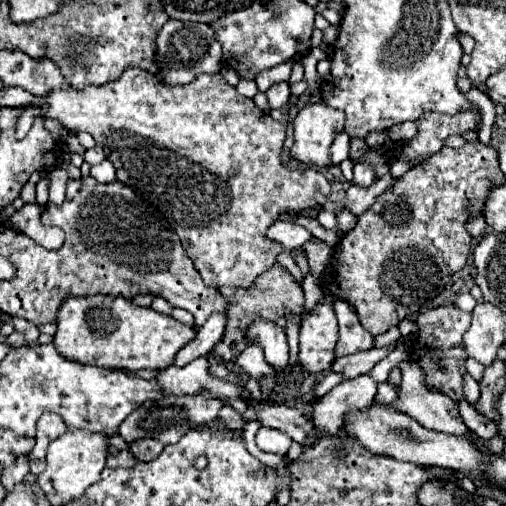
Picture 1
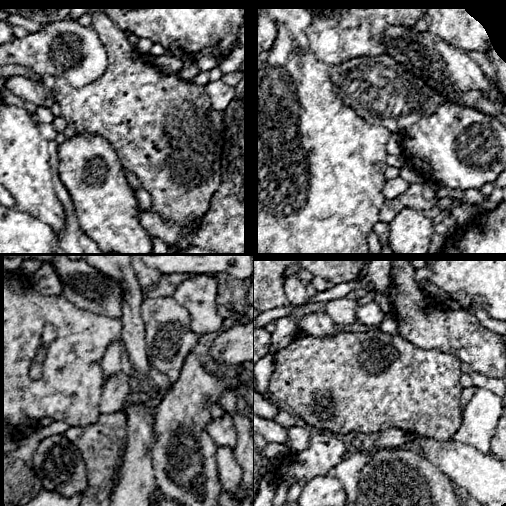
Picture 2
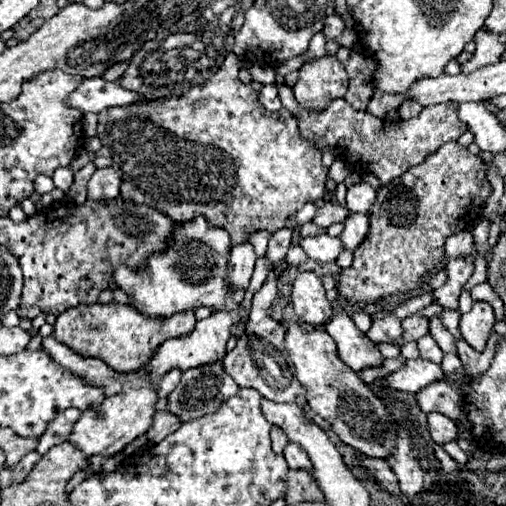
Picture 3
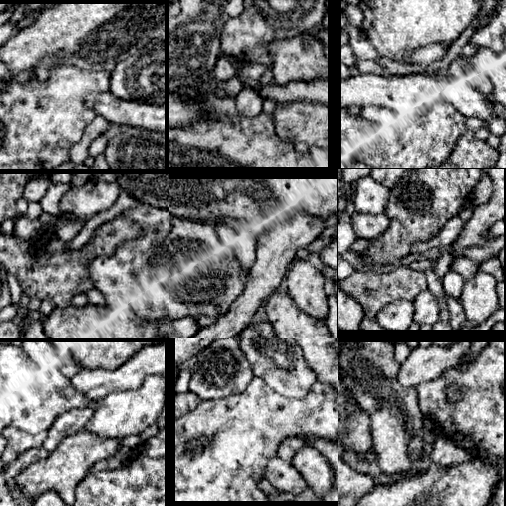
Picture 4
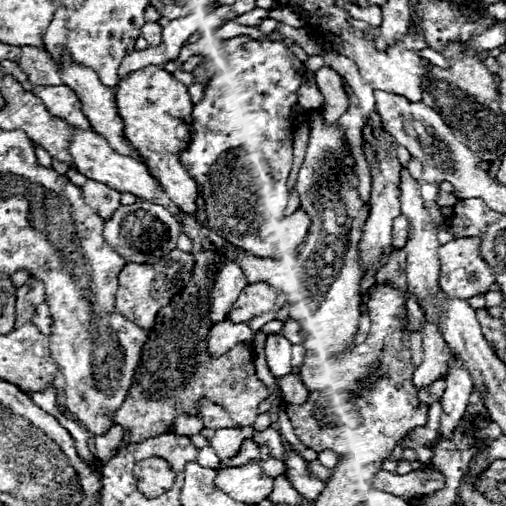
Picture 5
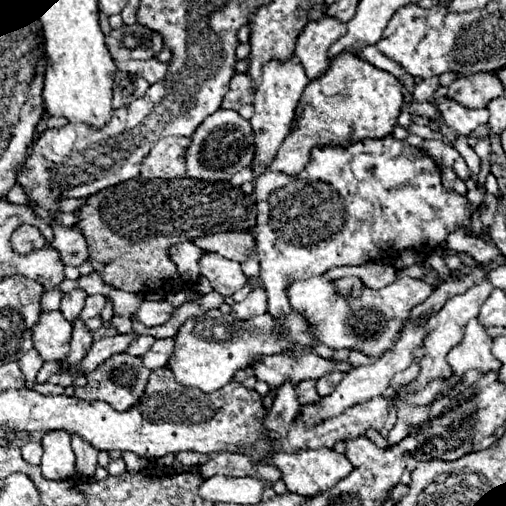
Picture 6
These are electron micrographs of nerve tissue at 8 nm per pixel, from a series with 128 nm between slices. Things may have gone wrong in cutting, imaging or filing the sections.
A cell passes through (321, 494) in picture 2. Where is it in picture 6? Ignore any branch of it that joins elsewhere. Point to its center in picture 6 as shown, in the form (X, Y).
(51, 336)

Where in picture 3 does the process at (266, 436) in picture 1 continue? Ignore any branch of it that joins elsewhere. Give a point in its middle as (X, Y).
(296, 459)

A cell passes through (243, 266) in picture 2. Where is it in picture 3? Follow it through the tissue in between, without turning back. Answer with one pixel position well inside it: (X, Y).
(243, 260)

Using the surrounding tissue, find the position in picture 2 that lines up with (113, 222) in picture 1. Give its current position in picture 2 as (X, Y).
(189, 129)

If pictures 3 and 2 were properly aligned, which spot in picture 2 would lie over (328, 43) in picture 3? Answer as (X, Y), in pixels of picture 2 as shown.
(468, 201)

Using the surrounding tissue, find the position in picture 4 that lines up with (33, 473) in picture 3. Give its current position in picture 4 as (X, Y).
(35, 472)

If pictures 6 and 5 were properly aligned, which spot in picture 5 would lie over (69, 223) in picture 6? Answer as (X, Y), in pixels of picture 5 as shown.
(159, 422)

